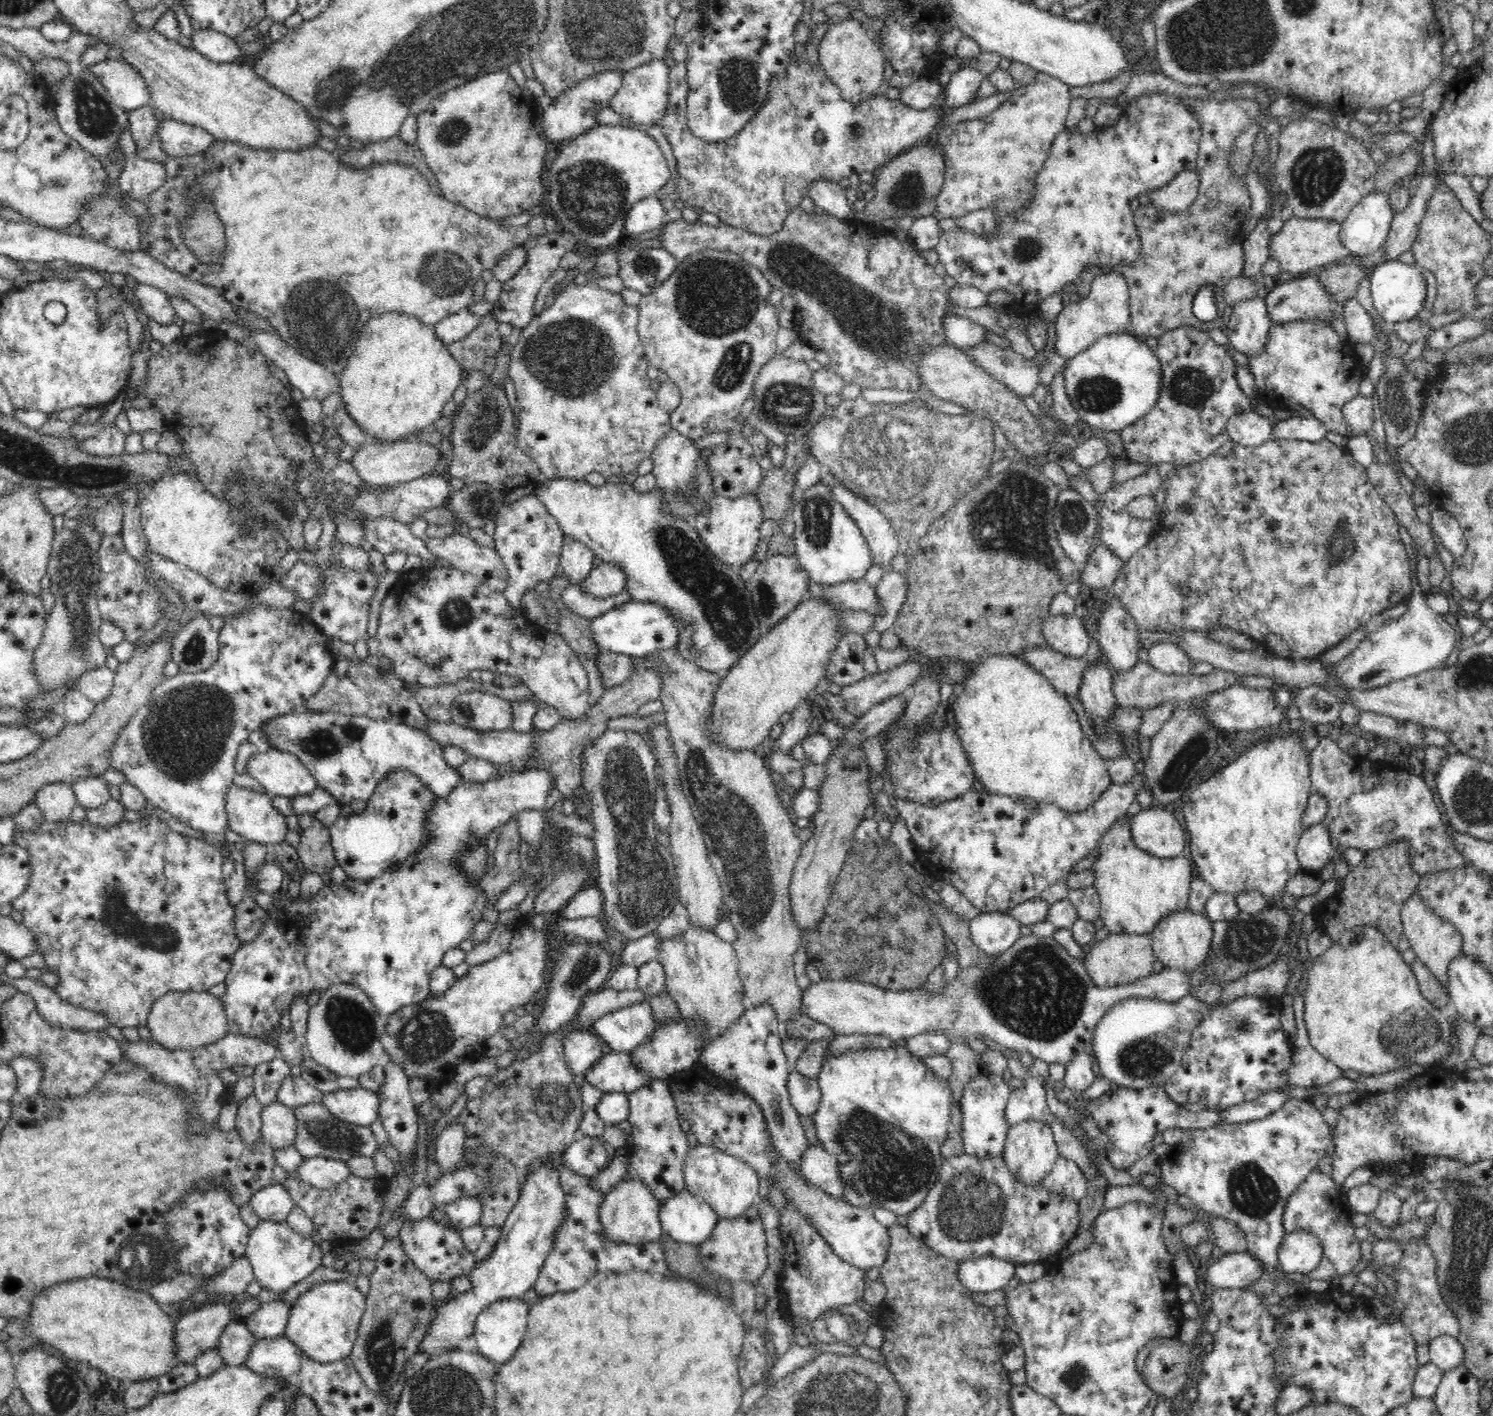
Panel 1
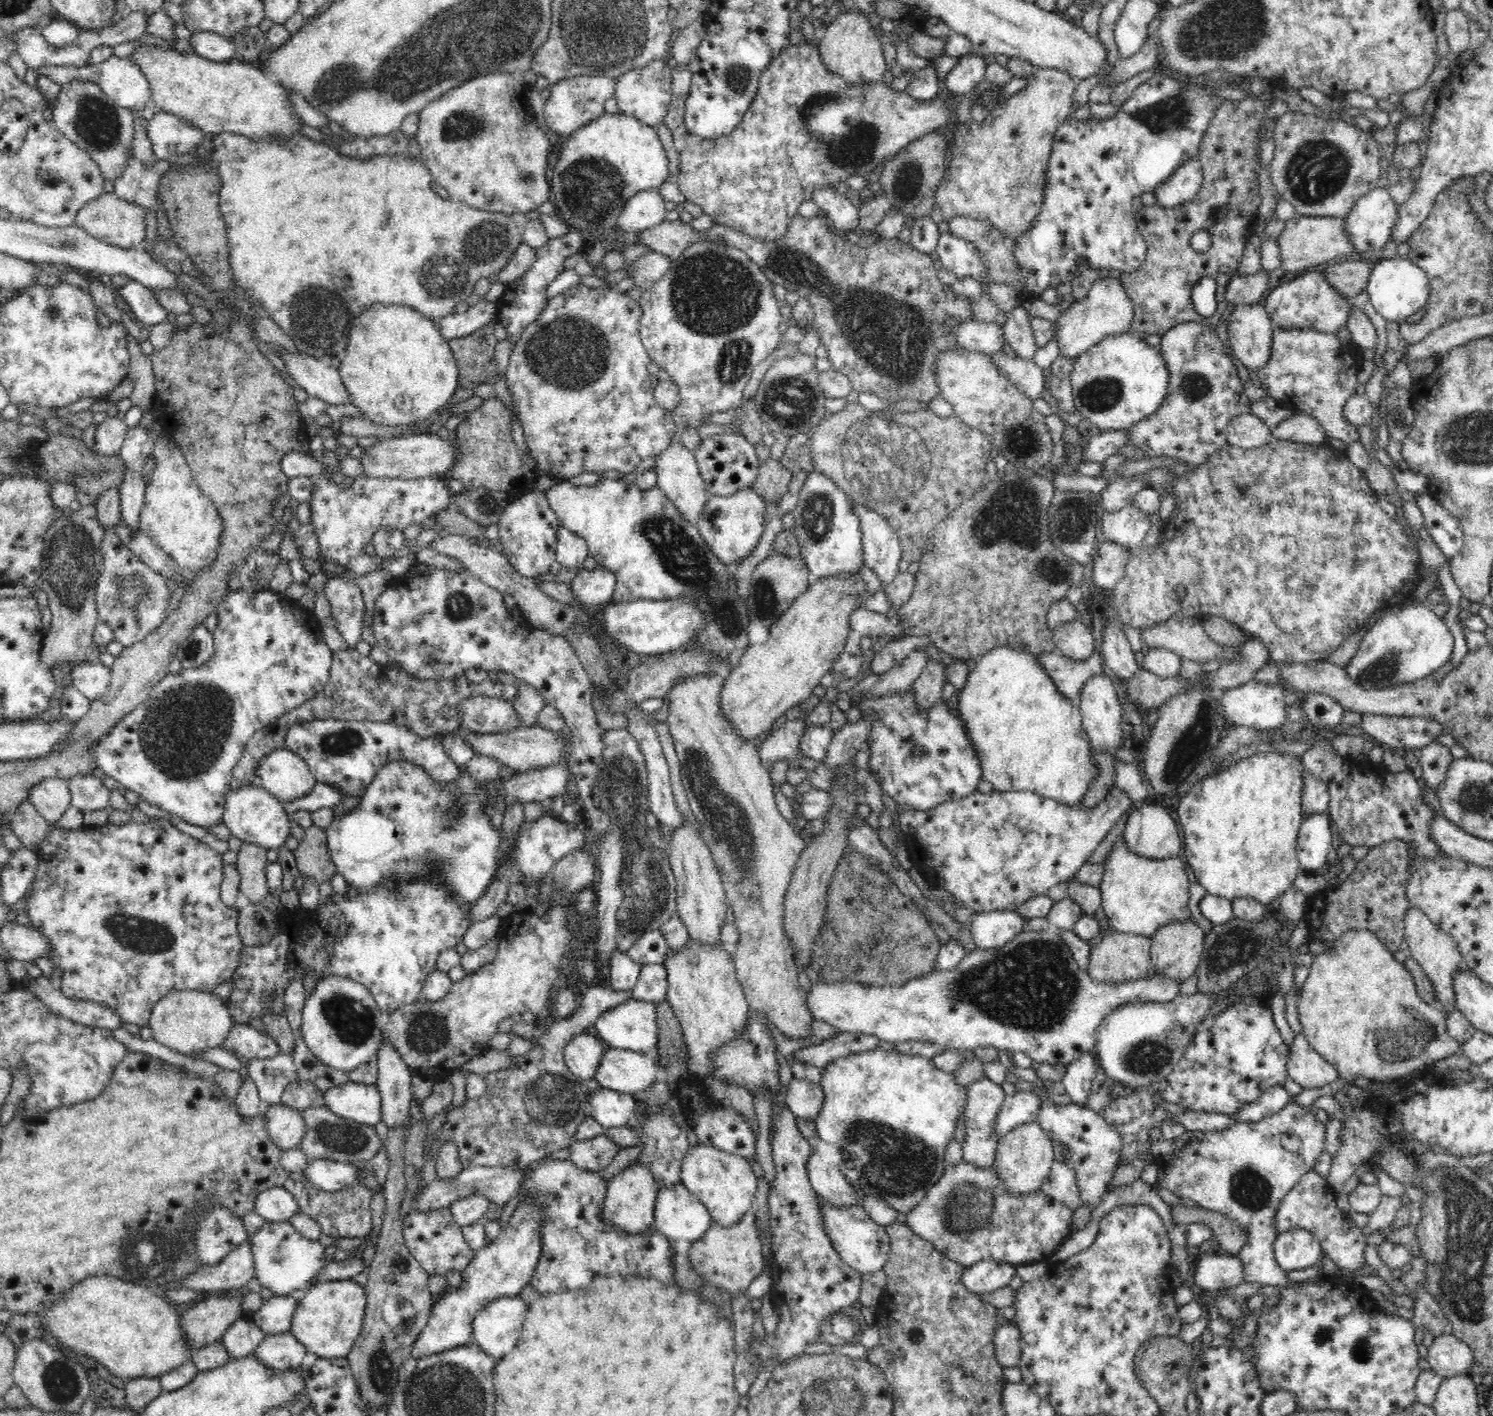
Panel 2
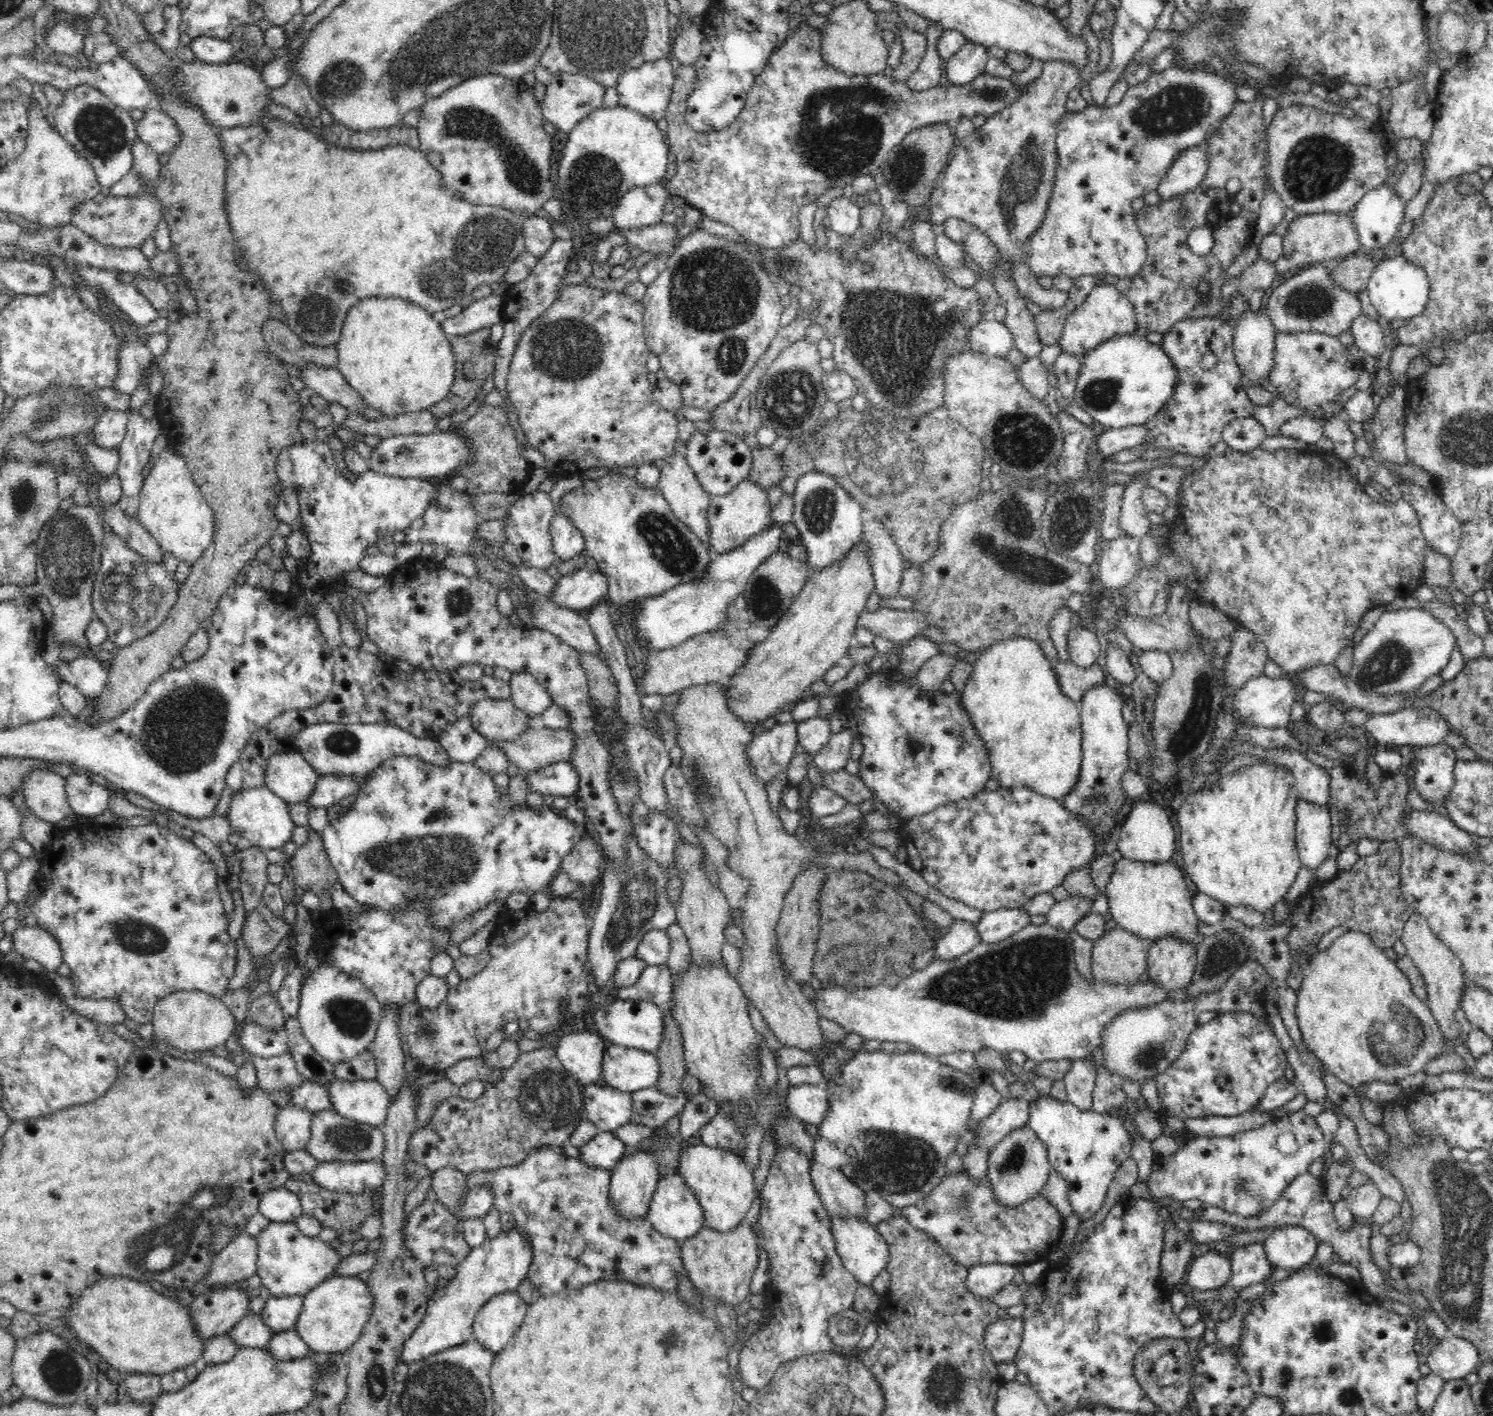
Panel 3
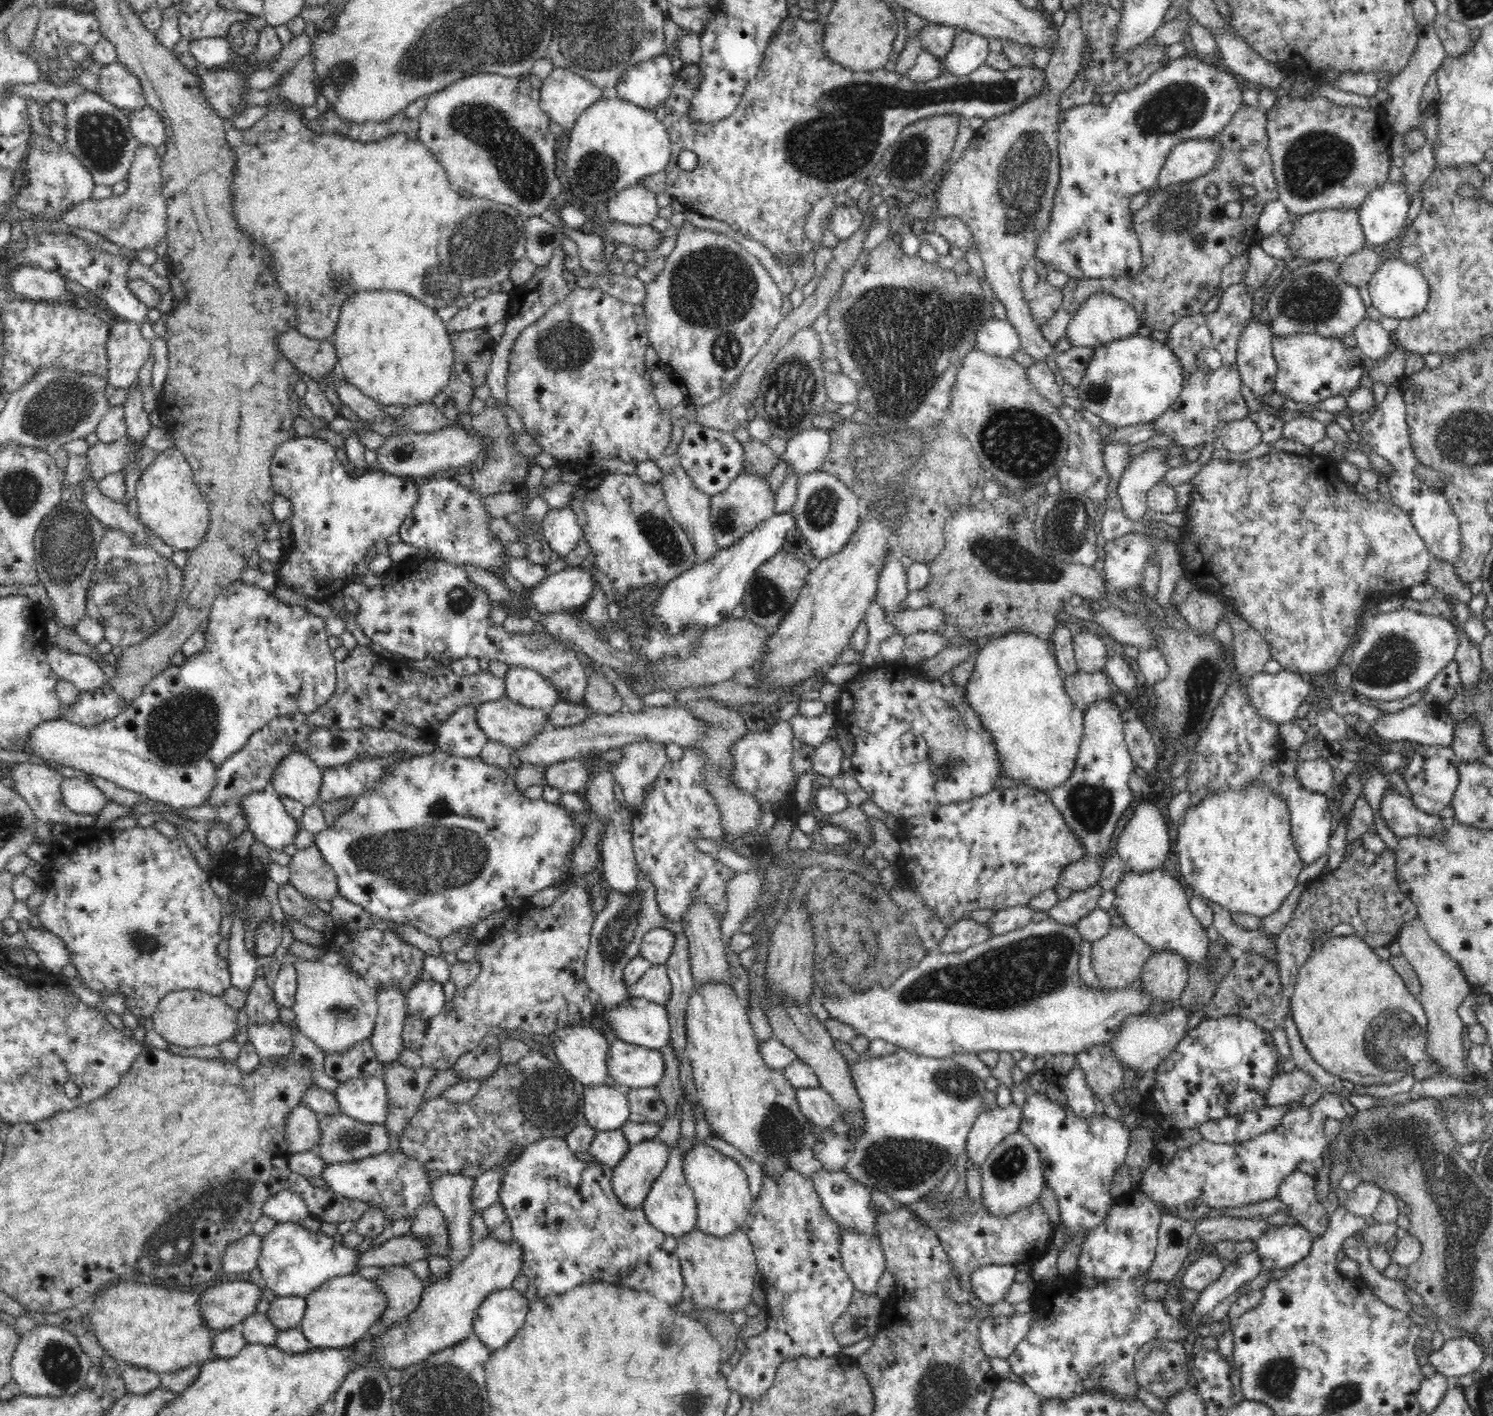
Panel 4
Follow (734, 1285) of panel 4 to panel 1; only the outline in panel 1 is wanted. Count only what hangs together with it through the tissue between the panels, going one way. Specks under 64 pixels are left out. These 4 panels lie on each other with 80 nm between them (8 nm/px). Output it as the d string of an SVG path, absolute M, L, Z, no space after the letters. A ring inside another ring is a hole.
M753 1205L736 1219L720 1219L712 1234L697 1245L699 1259L710 1272L719 1274L730 1285L734 1282L751 1282L755 1284L768 1268L766 1253L766 1235L758 1210Z

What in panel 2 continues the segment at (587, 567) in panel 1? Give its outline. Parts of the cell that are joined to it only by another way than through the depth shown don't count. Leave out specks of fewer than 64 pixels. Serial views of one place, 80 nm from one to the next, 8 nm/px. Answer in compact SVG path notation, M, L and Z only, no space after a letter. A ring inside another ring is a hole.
M560 525L557 528L556 558L564 568L580 570L584 560L588 558L589 550L587 542L574 531Z

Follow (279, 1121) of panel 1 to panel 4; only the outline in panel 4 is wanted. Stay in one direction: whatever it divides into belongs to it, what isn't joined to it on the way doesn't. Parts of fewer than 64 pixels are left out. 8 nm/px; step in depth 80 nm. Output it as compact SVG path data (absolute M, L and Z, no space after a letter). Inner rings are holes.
M296 1106L284 1125L284 1139L289 1153L314 1151L320 1142L319 1115L308 1106Z

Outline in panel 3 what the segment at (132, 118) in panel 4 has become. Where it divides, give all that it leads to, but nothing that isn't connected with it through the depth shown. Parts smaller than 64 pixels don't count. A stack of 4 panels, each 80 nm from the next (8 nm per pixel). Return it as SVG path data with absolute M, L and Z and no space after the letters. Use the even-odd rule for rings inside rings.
M145 110L143 118L136 123L138 139L148 143L156 153L171 154L181 141L179 126L165 112Z

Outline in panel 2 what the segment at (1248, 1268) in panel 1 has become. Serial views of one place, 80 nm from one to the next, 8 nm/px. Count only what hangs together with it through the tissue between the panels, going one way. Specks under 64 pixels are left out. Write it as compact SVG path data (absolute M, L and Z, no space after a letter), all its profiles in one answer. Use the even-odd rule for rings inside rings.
M1201 1254L1193 1262L1191 1285L1204 1293L1244 1284L1243 1264L1237 1255Z

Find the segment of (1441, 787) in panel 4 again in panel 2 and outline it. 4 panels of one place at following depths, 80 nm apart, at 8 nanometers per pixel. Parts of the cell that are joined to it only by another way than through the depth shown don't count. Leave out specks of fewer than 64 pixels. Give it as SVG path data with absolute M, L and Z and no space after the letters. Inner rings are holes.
M1431 743L1420 750L1420 755L1421 779L1430 790L1436 792L1448 778L1448 770L1454 760L1451 750L1442 744Z

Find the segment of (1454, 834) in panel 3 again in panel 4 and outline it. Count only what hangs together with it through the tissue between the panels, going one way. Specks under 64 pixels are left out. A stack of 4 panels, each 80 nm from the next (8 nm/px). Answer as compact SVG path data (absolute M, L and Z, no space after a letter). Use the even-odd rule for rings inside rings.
M1387 786L1381 801L1380 814L1398 840L1412 835L1431 837L1445 829L1440 816L1421 812L1396 789L1388 789Z

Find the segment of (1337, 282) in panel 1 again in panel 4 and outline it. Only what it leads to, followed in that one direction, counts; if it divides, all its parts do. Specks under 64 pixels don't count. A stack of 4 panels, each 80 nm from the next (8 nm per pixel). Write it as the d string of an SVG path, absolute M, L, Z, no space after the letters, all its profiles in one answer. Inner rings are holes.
M1364 247L1359 252L1348 256L1341 264L1341 276L1350 285L1359 287L1372 279L1381 264L1380 253L1370 247Z

